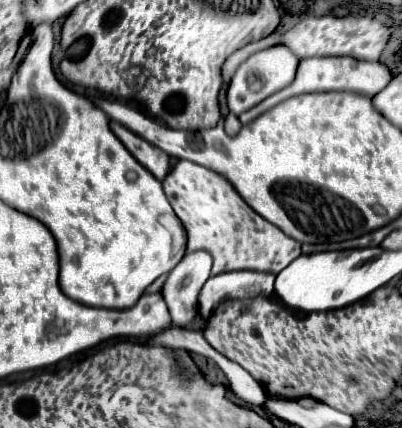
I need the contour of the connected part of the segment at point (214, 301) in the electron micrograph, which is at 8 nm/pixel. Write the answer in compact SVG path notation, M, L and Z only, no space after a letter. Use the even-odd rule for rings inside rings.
M231 271L219 273L205 281L198 302L202 306L202 316L208 319L227 299L251 299L251 297L271 297L275 285L273 273L261 271Z

